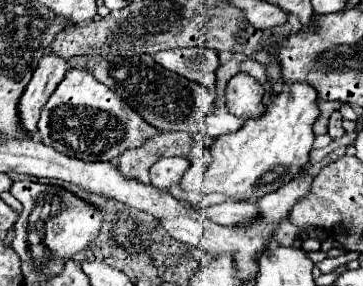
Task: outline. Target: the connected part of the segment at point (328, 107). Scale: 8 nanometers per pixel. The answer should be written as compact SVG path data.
M319 102L319 116L317 116L315 124L313 124L313 132L315 134L325 134L325 130L317 130L317 128L325 128L325 122L327 122L329 114L335 110L333 104L335 102Z

